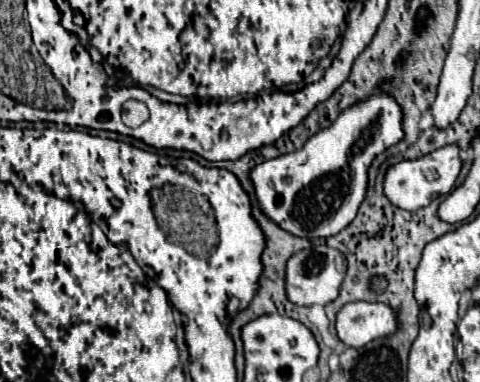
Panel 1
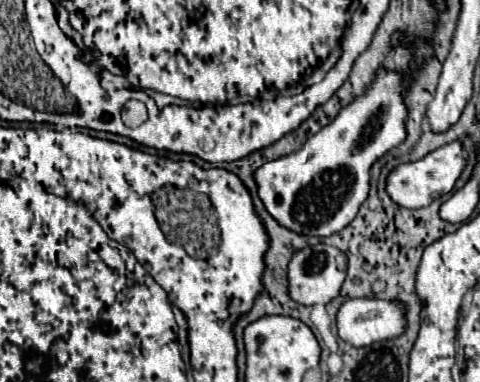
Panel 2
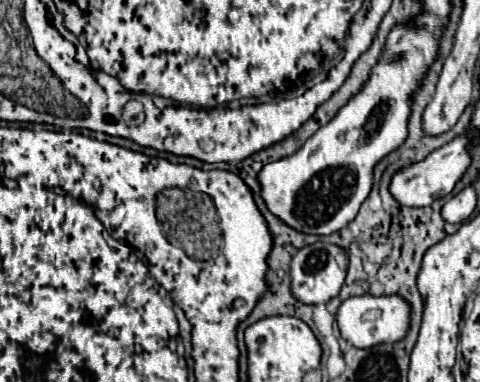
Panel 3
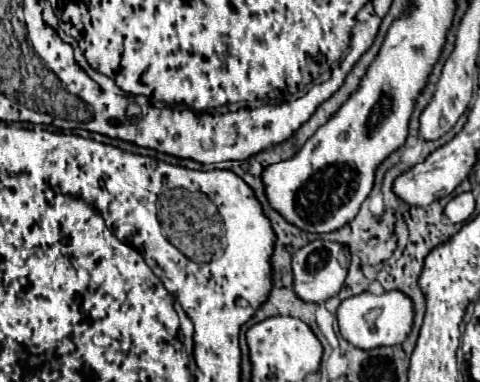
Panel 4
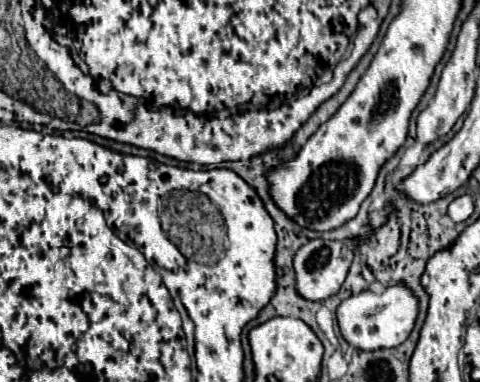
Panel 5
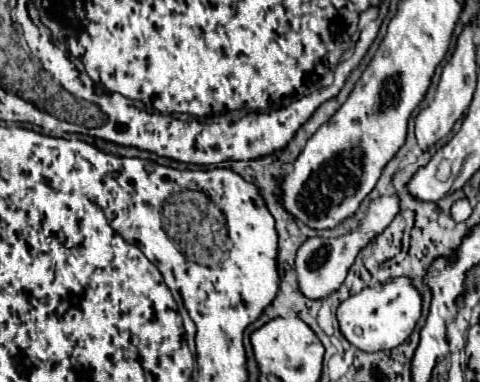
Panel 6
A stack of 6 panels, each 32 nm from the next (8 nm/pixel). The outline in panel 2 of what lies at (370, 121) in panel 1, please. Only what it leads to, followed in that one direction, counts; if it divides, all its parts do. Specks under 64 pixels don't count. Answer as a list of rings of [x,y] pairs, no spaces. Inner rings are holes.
[[[394,32],[390,44],[392,48],[410,48],[412,56],[406,72],[380,66],[364,94],[344,106],[332,124],[310,136],[300,150],[266,162],[254,172],[258,196],[266,210],[288,230],[304,236],[330,236],[348,226],[356,218],[360,204],[368,198],[372,164],[406,140],[406,84],[410,88],[412,74],[420,70],[424,60],[434,56],[434,46],[428,38],[408,40],[404,32]]]

